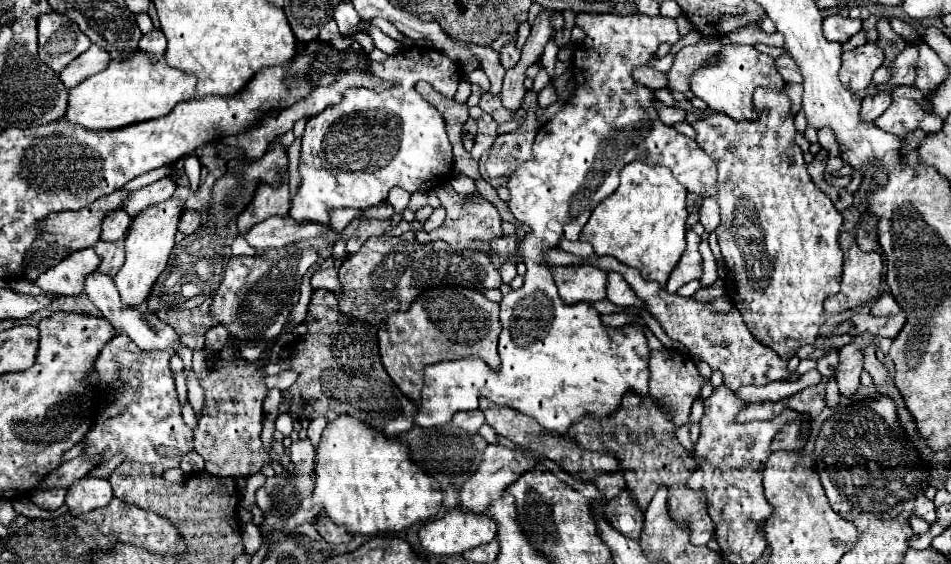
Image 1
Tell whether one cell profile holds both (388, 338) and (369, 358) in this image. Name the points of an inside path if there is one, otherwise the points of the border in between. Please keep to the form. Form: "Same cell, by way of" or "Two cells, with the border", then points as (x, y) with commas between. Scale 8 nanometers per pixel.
Two cells, with the border (378, 328), (379, 353), (385, 371), (395, 382), (395, 385), (401, 389), (403, 395), (409, 397), (409, 399), (412, 399), (417, 404)

